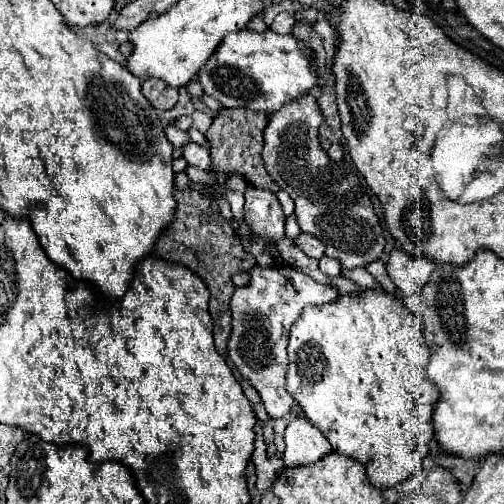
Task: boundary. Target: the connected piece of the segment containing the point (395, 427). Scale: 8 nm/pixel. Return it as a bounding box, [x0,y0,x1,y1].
[286,290,438,488]

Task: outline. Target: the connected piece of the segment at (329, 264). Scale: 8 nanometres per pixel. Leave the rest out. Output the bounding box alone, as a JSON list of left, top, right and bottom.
[320,256,340,278]

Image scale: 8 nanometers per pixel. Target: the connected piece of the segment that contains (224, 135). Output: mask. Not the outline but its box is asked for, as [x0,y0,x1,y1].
[206,108,278,196]

